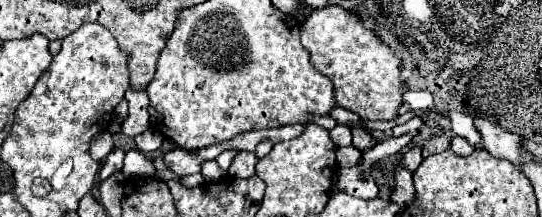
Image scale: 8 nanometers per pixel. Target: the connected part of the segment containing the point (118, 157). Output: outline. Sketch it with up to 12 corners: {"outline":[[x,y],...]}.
{"outline":[[121,149],[111,151],[105,157],[99,177],[107,179],[109,175],[123,169]]}

